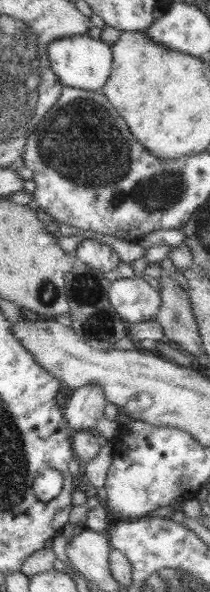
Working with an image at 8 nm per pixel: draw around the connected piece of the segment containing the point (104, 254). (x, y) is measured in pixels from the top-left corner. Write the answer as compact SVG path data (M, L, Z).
M87 237L80 238L74 252L77 260L101 273L115 269L120 261L118 255L108 245Z

